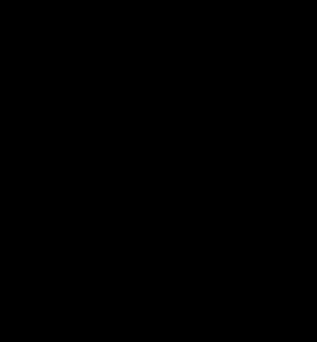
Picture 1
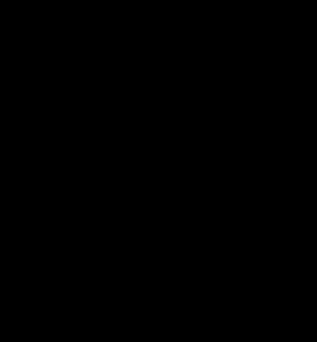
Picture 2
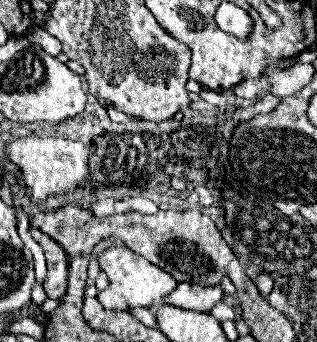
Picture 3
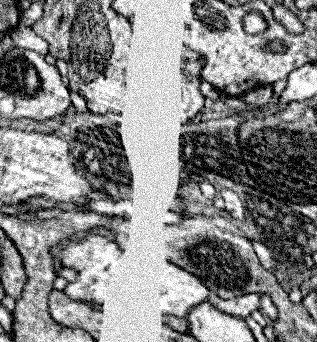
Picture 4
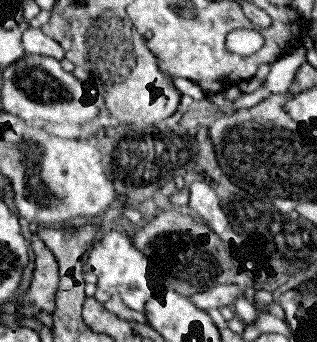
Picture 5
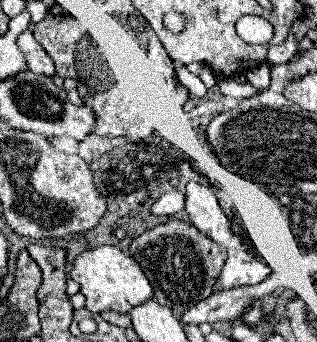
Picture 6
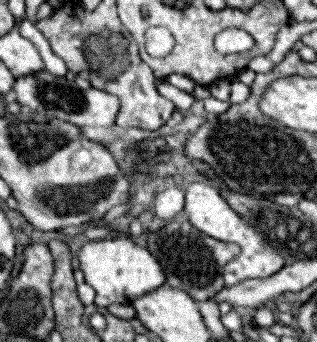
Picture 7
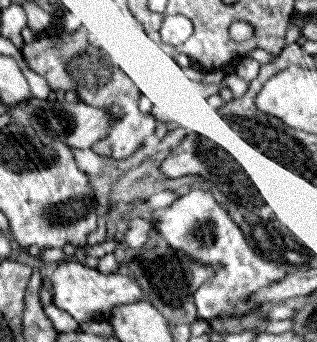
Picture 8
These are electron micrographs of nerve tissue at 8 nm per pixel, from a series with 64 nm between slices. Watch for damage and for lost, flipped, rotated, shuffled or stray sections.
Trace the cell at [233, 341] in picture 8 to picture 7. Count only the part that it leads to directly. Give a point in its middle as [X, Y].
[263, 319]

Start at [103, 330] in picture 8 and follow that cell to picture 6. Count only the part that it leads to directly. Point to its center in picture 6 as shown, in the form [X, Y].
[112, 317]

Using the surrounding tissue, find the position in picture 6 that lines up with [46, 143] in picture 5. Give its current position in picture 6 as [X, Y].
[33, 155]

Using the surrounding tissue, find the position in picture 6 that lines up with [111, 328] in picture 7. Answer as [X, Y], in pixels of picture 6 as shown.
[104, 334]

